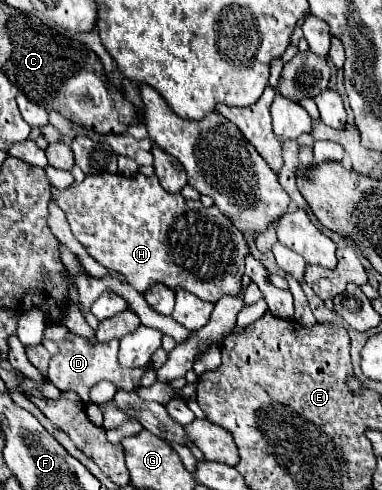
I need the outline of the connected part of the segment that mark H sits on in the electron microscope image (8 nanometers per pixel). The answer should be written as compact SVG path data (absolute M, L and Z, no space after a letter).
M97 173L87 175L81 183L69 189L51 189L53 201L65 211L75 239L87 249L87 253L103 267L117 271L125 281L141 295L155 283L163 283L171 291L187 289L205 301L217 301L223 295L239 297L245 257L249 245L243 233L225 217L215 205L203 207L201 201L185 199L183 195L171 195L161 189L155 175L145 177L141 173L125 177L121 173Z

